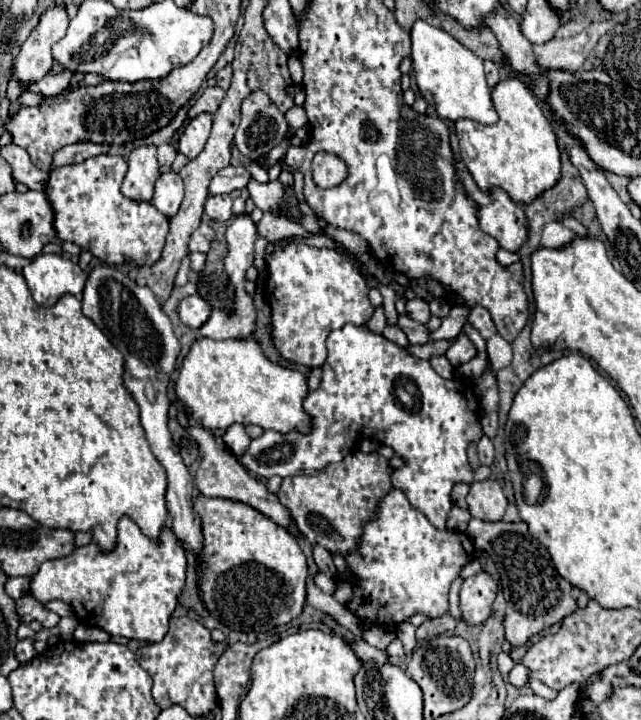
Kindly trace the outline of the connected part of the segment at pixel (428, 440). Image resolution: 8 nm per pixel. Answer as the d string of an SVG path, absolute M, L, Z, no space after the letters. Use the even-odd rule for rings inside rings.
M353 323L331 331L327 337L327 359L321 369L319 389L309 391L303 399L305 413L311 419L309 433L289 431L281 435L265 431L239 457L245 469L263 479L273 475L293 477L299 473L317 475L329 463L349 455L361 439L385 441L385 445L393 447L405 459L405 467L391 475L393 487L401 489L433 527L445 529L445 517L453 507L453 485L475 483L491 475L491 469L485 465L471 469L467 459L467 445L483 435L473 383L463 377L443 379L433 371L429 361L407 353L407 349L385 339L381 333L369 331L365 325L357 327Z

